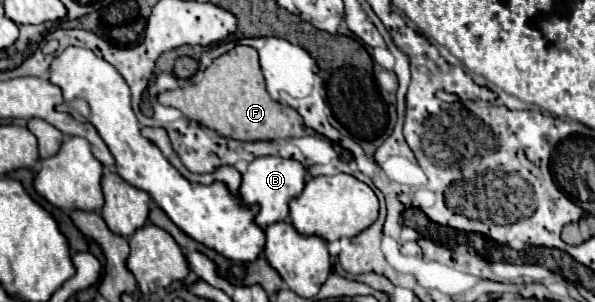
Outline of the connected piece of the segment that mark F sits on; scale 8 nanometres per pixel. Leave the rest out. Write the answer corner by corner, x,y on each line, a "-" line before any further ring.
236,46
230,52
216,58
206,70
198,84
162,92
160,104
180,110
188,120
216,130
220,136
258,142
258,140
286,140
302,138
310,134
302,116
286,104
274,102
264,86
264,76
258,64
258,52
250,46

